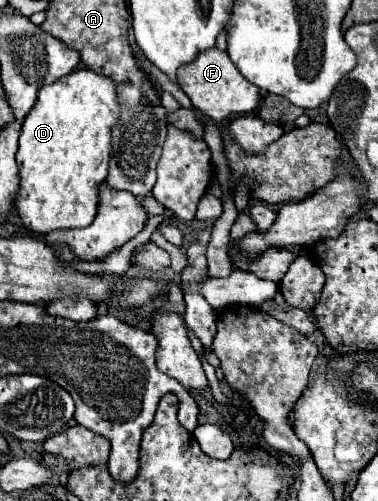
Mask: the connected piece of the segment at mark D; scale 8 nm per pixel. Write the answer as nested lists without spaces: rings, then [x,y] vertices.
[[[74,69],[56,83],[38,89],[38,99],[22,123],[20,149],[16,153],[20,169],[16,209],[26,229],[46,235],[54,229],[80,229],[92,223],[98,205],[98,187],[106,181],[110,171],[112,127],[118,125],[118,119],[120,103],[114,81],[92,69]]]

